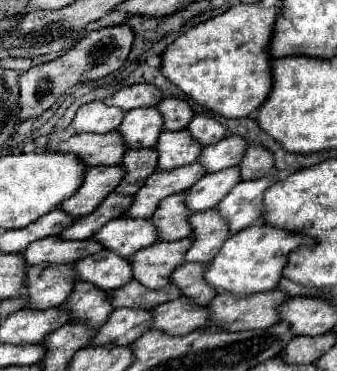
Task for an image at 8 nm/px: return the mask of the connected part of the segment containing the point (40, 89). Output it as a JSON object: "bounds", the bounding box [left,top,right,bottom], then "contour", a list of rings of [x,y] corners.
{"bounds":[19,24,133,120],"contour":[[[127,24],[99,28],[99,30],[89,32],[75,48],[71,48],[63,56],[59,56],[51,62],[33,66],[27,72],[23,72],[19,78],[21,120],[41,116],[47,108],[51,108],[67,92],[67,88],[79,84],[79,82],[103,78],[103,76],[119,70],[131,52],[131,44],[133,44],[133,30]]]}

